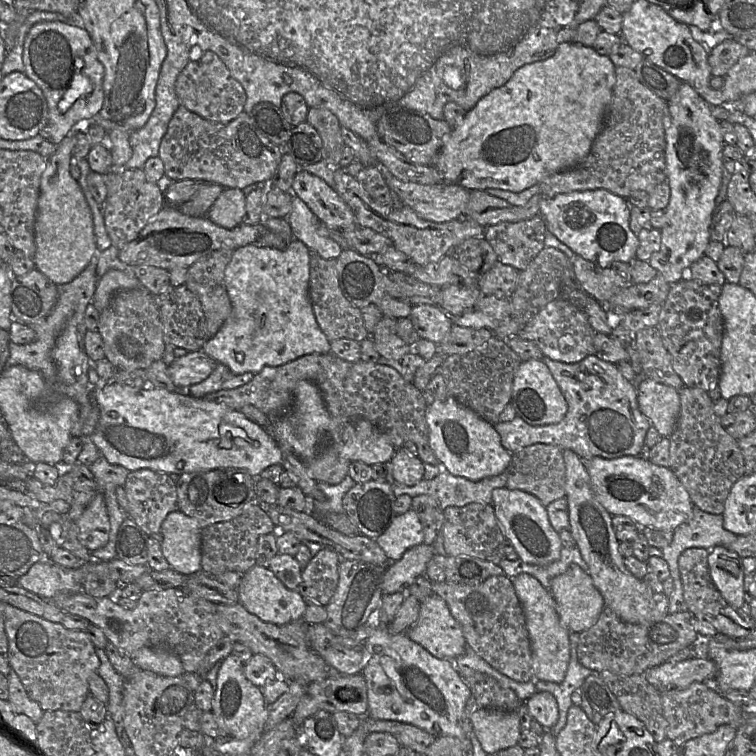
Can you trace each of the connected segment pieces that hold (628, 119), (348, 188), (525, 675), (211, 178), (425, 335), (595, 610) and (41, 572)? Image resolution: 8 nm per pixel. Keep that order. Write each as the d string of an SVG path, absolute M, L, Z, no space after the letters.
M627 67L615 68L615 84L604 117L603 127L595 138L586 159L577 166L554 173L539 185L543 197L554 197L572 191L606 189L626 199L637 190L651 191L658 184L666 181L665 130L668 125L668 101L660 98L644 86L634 70Z
M333 168L335 191L352 210L357 226L366 227L391 240L392 245L409 256L419 266L436 263L451 250L469 238L484 237L486 228L469 218L459 218L448 222L432 222L418 216L410 207L401 208L380 205L362 188L356 177Z
M506 574L491 576L478 585L432 582L432 590L447 603L452 616L462 628L468 646L491 667L517 682L529 682L534 678L526 618L511 578Z
M183 105L173 114L159 148L166 180L193 179L241 190L252 184L269 183L282 155L282 148L270 142L245 111L228 123L218 123L202 118Z
M413 305L409 318L420 339L441 343L449 334L453 322L437 305Z
M574 563L552 579L550 592L556 602L560 622L569 632L581 633L589 629L597 622L605 608L604 598L595 587L591 576Z
M49 560L39 561L17 580L17 585L50 600L59 593L81 592L81 584L74 578L74 570Z

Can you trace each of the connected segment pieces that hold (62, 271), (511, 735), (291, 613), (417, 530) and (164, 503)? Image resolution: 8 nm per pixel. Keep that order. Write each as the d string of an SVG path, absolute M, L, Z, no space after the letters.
M68 133L47 159L42 174L38 210L35 221L35 268L56 285L71 282L90 263L96 254L96 237L93 216L85 195L69 172L75 135Z
M477 708L471 715L473 731L487 754L515 746L521 735L516 711Z
M255 564L250 570L242 574L238 587L239 602L260 619L277 625L303 619L306 602L298 590L288 589L267 567Z
M410 509L396 515L387 530L375 541L390 561L399 560L406 550L424 542L424 530L418 514Z
M150 469L130 471L123 485L129 503L128 517L148 535L159 537L161 526L167 515L179 511L176 485L172 478Z

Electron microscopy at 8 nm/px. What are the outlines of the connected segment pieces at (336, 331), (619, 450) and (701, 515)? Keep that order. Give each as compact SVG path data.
M317 252L309 255L309 297L316 321L330 342L351 339L361 342L370 337L366 330L362 313L343 295L337 277L337 259L324 259Z
M589 355L573 364L554 361L546 356L542 361L565 397L567 413L559 423L542 426L532 426L519 416L510 422L495 423L493 426L506 450L515 453L526 446L544 443L562 450L570 449L582 459L640 457L652 423L639 408L636 388L623 377L615 364L596 355Z
M693 506L693 517L689 522L679 524L676 530L673 531L673 539L671 543L662 549L662 555L668 563L670 576L674 581L674 590L669 598L668 613L673 614L681 611L687 611L687 605L684 599L683 584L679 571L678 559L680 554L689 548L705 548L711 550L717 545L727 547L737 539L737 535L724 529L724 517L722 514L715 515L702 511L698 506Z

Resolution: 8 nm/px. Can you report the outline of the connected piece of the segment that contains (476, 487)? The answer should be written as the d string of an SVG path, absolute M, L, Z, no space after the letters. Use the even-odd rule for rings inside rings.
M439 463L440 473L431 480L422 479L414 486L392 484L396 497L407 494L412 498L419 495L430 495L437 499L444 510L449 506L463 507L470 503L487 503L492 505L494 489L504 488L507 483L507 472L497 476L472 481L465 477L455 476Z

